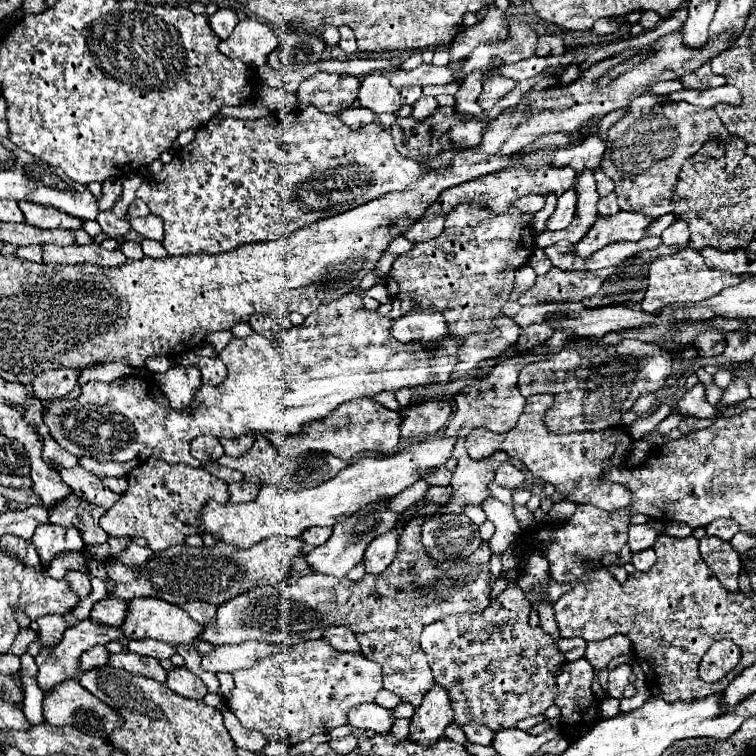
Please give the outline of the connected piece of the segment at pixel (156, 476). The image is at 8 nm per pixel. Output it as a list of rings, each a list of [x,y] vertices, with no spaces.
[[[147,459],[133,467],[127,475],[129,489],[103,515],[103,529],[111,537],[143,537],[149,549],[163,551],[171,545],[185,545],[185,537],[199,533],[199,513],[207,501],[227,503],[227,483],[201,467],[167,465],[161,459]]]

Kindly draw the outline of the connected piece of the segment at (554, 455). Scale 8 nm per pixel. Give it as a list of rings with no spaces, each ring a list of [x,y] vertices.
[[[533,395],[527,397],[525,413],[519,417],[515,429],[505,435],[497,435],[484,428],[473,429],[467,437],[467,451],[474,460],[485,459],[495,451],[505,451],[509,457],[519,459],[525,467],[545,483],[553,483],[557,493],[569,493],[573,503],[591,503],[605,511],[615,511],[631,503],[631,491],[627,487],[603,481],[603,469],[611,465],[621,465],[625,461],[631,437],[623,429],[605,429],[603,433],[571,433],[555,435],[543,425],[543,415],[547,407],[553,405],[553,395]]]

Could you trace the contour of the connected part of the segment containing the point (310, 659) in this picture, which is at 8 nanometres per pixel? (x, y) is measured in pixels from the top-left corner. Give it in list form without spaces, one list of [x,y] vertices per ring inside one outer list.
[[[323,639],[303,641],[295,645],[293,651],[289,653],[277,653],[277,655],[259,659],[257,665],[235,671],[233,679],[235,679],[235,687],[231,691],[231,699],[227,705],[241,721],[241,725],[247,729],[261,731],[269,739],[269,743],[281,741],[287,745],[297,745],[317,733],[329,733],[327,729],[345,725],[347,709],[359,703],[371,703],[375,695],[383,689],[381,669],[375,661],[367,659],[361,651],[353,651],[353,653],[337,651]]]

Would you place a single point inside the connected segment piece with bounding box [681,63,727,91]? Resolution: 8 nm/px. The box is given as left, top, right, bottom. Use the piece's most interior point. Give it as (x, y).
(704, 78)

